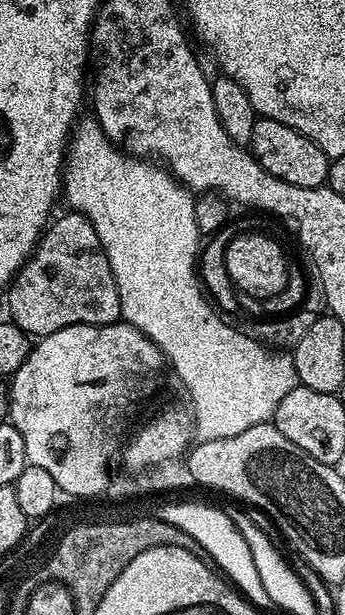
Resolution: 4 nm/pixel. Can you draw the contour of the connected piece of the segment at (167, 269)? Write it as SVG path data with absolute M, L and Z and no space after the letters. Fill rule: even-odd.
M88 118L81 119L72 129L62 177L62 200L71 211L90 218L98 230L110 270L116 275L123 323L134 326L158 345L165 361L170 368L172 364L177 378L184 383L194 409L195 439L203 442L234 438L234 434L242 434L250 426L269 423L275 417L278 402L298 386L296 367L287 351L269 351L254 338L239 332L235 323L227 324L224 321L227 319L206 295L198 275L202 237L198 222L194 222L196 196L159 163L130 156L110 143L99 122Z

